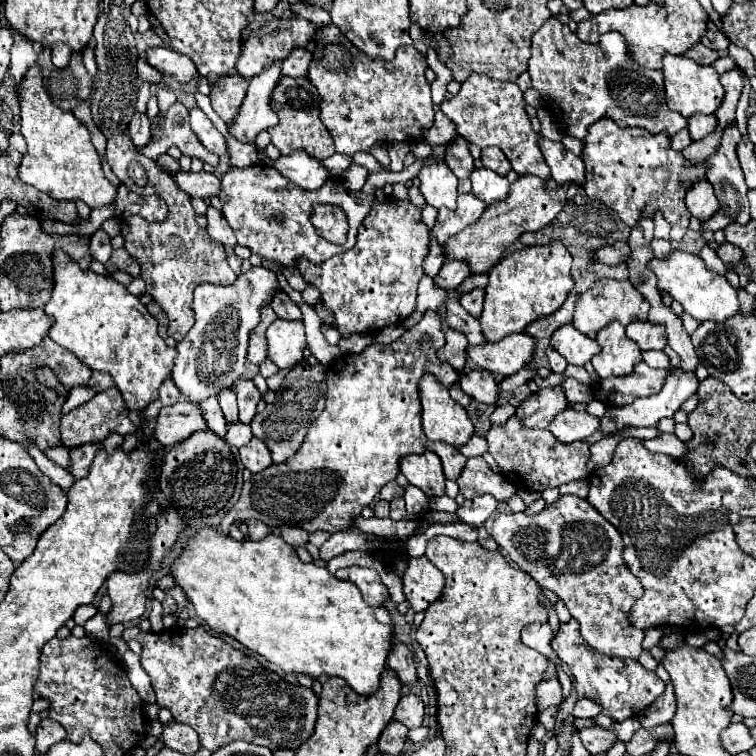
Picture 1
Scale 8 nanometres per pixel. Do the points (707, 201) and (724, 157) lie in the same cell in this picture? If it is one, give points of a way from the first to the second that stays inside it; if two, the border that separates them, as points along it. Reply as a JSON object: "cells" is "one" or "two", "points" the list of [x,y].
{"cells":"two","points":[[703,222],[709,221],[709,218],[712,218],[713,214],[716,214],[717,210],[720,208],[719,199],[715,194],[713,185],[707,180]]}

